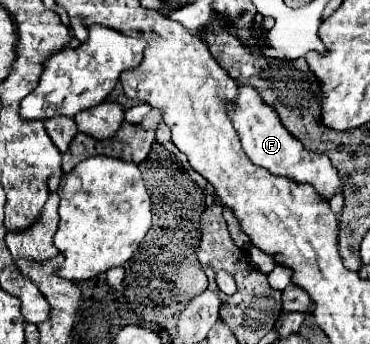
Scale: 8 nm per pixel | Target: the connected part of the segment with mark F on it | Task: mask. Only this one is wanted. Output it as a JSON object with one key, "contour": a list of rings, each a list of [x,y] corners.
{"contour":[[[239,85],[239,97],[235,105],[229,103],[229,115],[233,119],[235,131],[239,133],[243,151],[247,157],[259,165],[265,167],[271,175],[291,179],[293,183],[309,183],[313,185],[315,193],[319,193],[325,201],[329,201],[335,193],[341,191],[341,177],[337,169],[331,165],[329,157],[325,153],[309,151],[303,147],[299,139],[295,139],[283,125],[277,115],[277,111],[269,105],[265,105],[259,97],[259,93],[253,87],[243,87]]]}

